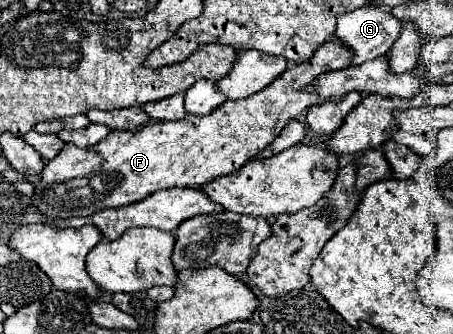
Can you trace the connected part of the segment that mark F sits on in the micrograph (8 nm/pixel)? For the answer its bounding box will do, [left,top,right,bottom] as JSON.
[34,37,350,217]

